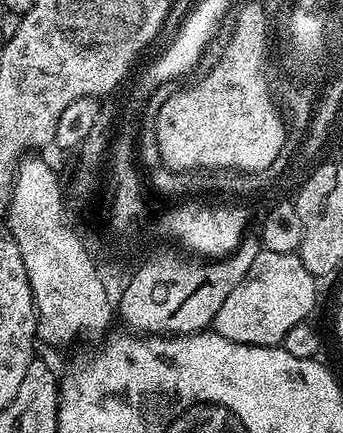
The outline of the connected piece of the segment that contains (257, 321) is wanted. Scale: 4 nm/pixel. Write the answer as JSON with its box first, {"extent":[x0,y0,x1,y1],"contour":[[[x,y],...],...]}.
{"extent":[214,249,317,346],"contour":[[[264,249],[254,259],[246,279],[226,295],[226,303],[218,307],[214,331],[234,343],[279,346],[286,339],[286,331],[311,318],[316,305],[317,278],[302,263],[296,253],[279,253]]]}

